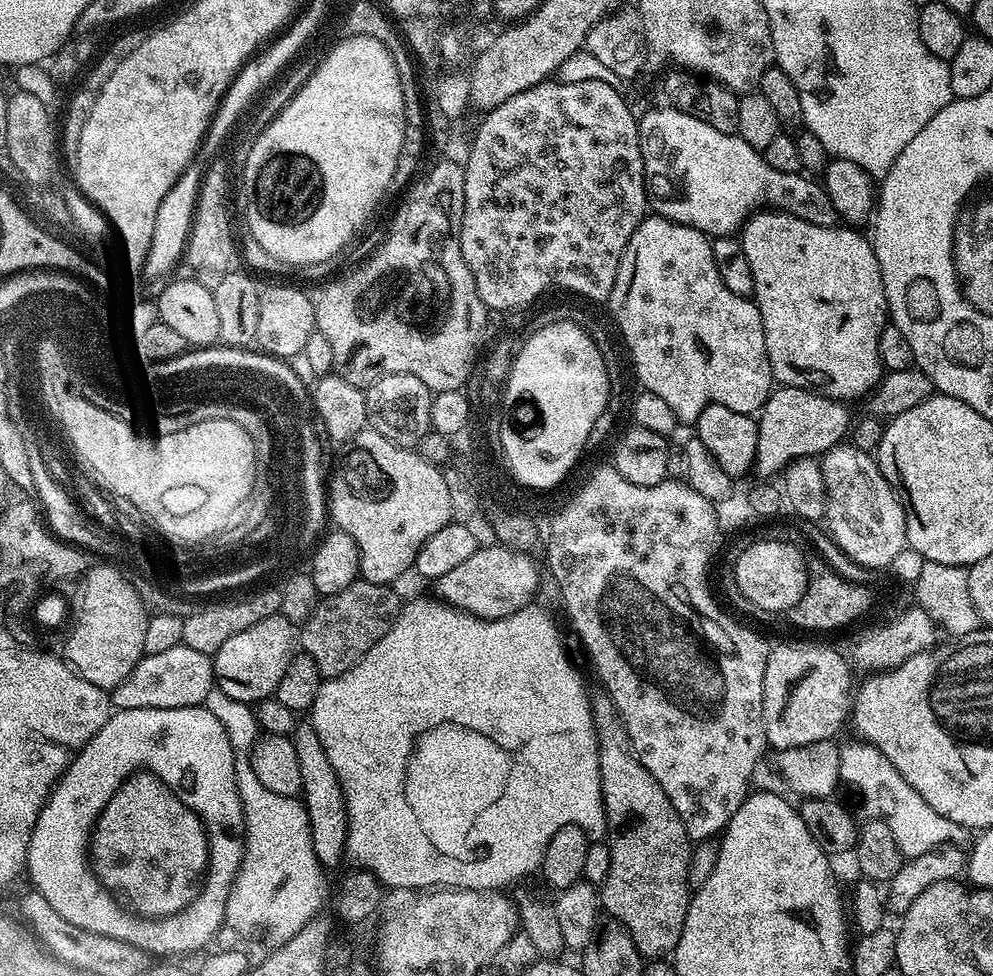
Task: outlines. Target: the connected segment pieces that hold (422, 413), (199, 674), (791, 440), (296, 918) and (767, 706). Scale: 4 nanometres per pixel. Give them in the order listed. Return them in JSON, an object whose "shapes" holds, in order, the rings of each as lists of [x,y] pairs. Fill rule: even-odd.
{"shapes":[[[[385,372],[367,385],[364,397],[371,431],[382,434],[382,438],[390,438],[390,442],[412,448],[433,431],[431,410],[434,393],[422,378],[414,374]]],[[[182,642],[163,654],[141,656],[126,679],[111,689],[111,707],[116,710],[135,708],[195,708],[203,705],[214,686],[213,657],[198,654]]],[[[773,387],[767,402],[758,413],[755,475],[760,475],[757,476],[760,478],[779,477],[796,460],[819,457],[841,443],[850,432],[848,408],[845,401],[831,400],[810,388]]],[[[237,759],[236,781],[244,803],[246,835],[244,854],[228,894],[226,920],[240,932],[263,934],[267,929],[280,928],[283,942],[302,930],[312,908],[320,912],[324,904],[322,865],[315,856],[308,860],[312,854],[308,812],[299,799],[265,791],[247,759]]],[[[784,644],[769,653],[763,679],[763,716],[769,745],[776,750],[800,748],[810,743],[833,739],[842,724],[846,724],[851,708],[851,667],[830,648],[812,648]]]]}

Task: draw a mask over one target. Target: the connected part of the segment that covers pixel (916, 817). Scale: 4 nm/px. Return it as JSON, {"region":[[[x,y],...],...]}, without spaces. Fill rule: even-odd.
{"region":[[[855,743],[844,744],[840,749],[840,779],[854,791],[860,792],[869,817],[886,822],[886,826],[894,830],[894,838],[898,838],[900,853],[905,858],[926,854],[926,850],[934,850],[942,844],[961,839],[960,825],[950,822],[950,818],[942,818],[938,810],[928,805],[926,798],[922,798],[922,794],[918,794],[918,790],[914,790],[914,786],[910,786],[910,782],[906,782],[898,770],[894,770],[894,766],[888,763],[888,759],[872,743]]]}

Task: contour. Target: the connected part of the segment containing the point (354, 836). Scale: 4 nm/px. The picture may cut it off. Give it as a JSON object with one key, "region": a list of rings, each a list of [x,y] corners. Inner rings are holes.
{"region":[[[412,600],[403,605],[400,609],[400,616],[394,622],[394,626],[388,633],[381,638],[377,644],[370,650],[370,654],[366,654],[366,658],[362,658],[362,662],[358,662],[350,670],[346,670],[346,674],[341,676],[333,676],[325,679],[321,683],[318,690],[318,698],[314,698],[310,709],[310,721],[314,730],[317,731],[318,738],[321,739],[322,748],[326,752],[326,757],[330,760],[330,764],[334,768],[334,772],[340,779],[341,789],[344,792],[345,810],[348,812],[348,837],[346,856],[349,860],[357,860],[361,869],[367,870],[375,874],[380,879],[380,883],[389,889],[398,887],[410,888],[430,888],[433,885],[440,885],[446,888],[468,889],[470,891],[491,892],[493,890],[508,890],[511,884],[519,882],[523,876],[528,876],[532,871],[536,872],[541,867],[543,855],[546,854],[547,843],[550,838],[562,826],[573,824],[581,827],[584,832],[592,838],[600,838],[605,835],[608,828],[608,820],[604,816],[604,799],[602,798],[602,790],[600,789],[600,747],[598,746],[598,738],[596,737],[596,723],[592,717],[592,702],[590,692],[584,689],[584,680],[580,677],[578,669],[572,665],[572,660],[568,657],[568,652],[564,649],[564,640],[560,637],[560,632],[556,629],[556,624],[552,621],[552,616],[544,608],[536,608],[537,606],[529,606],[518,610],[514,614],[510,614],[501,620],[483,620],[477,616],[472,616],[468,612],[464,612],[461,608],[454,608],[450,604],[443,602],[435,602],[431,604],[428,600]]]}

